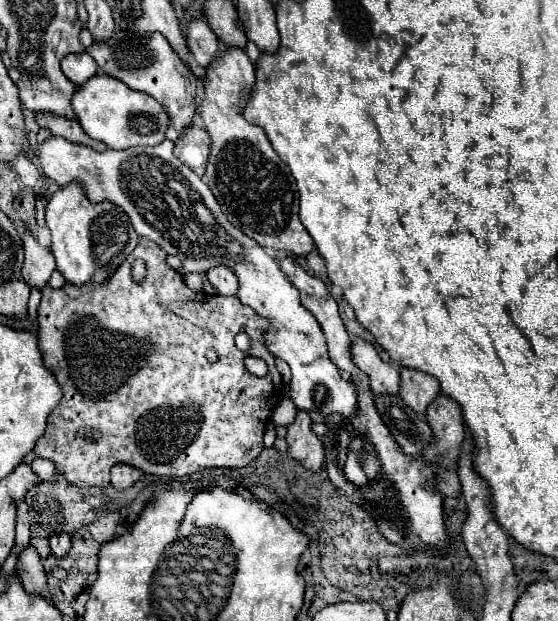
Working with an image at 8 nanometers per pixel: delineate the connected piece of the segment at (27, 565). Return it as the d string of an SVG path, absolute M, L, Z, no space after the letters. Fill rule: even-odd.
M27 547L19 557L19 579L27 593L47 595L47 573L39 553L33 547Z

